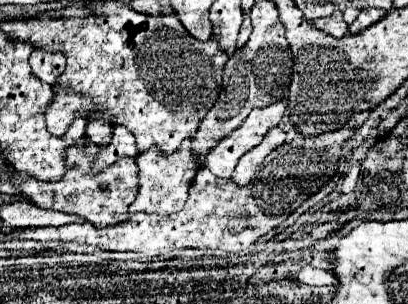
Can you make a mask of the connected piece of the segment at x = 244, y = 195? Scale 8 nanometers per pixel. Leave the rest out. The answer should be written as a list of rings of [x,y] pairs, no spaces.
[[[357,114],[341,130],[325,132],[319,136],[299,136],[291,142],[275,148],[263,164],[257,168],[253,180],[247,186],[239,186],[233,180],[219,178],[211,174],[209,168],[201,168],[189,190],[189,198],[183,210],[161,216],[137,212],[131,214],[127,222],[115,226],[95,226],[87,220],[73,222],[59,228],[23,228],[17,230],[19,238],[33,240],[65,240],[65,242],[87,242],[105,250],[133,250],[147,258],[161,256],[175,248],[221,248],[227,252],[241,252],[257,238],[267,234],[271,228],[279,226],[279,216],[293,212],[309,194],[317,192],[327,178],[337,170],[341,156],[341,144],[351,138],[353,130],[363,122]]]

